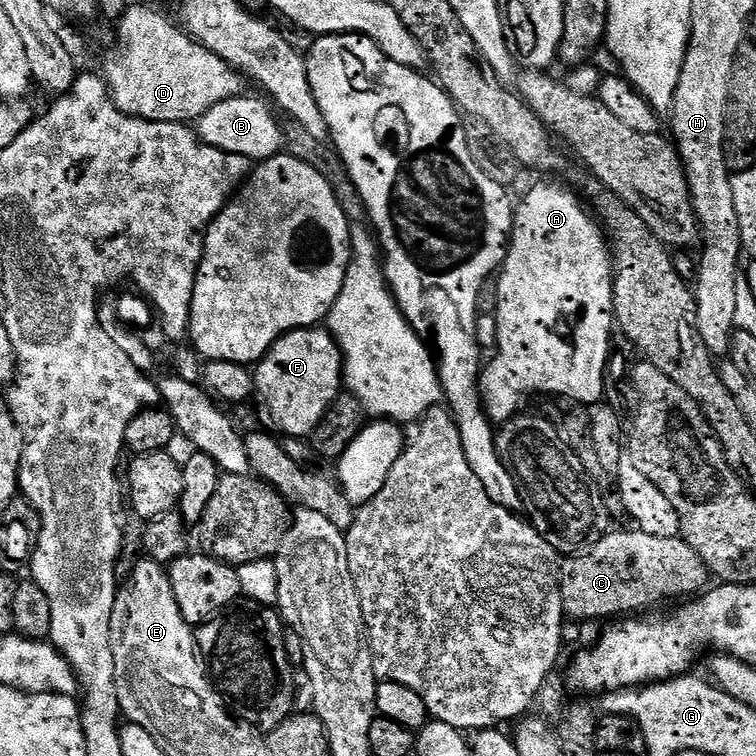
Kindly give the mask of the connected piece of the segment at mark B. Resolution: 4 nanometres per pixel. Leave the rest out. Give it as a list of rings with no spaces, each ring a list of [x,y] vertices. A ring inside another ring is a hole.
[[[248,95],[231,96],[226,102],[218,102],[218,106],[210,106],[210,110],[195,121],[194,131],[203,144],[223,152],[244,156],[250,162],[271,160],[273,156],[281,155],[285,147],[282,124],[276,121],[277,113],[267,99]]]

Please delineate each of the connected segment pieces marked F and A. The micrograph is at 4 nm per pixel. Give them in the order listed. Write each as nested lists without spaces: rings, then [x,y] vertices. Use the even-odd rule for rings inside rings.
[[[320,326],[311,328],[296,328],[285,336],[277,338],[265,356],[254,368],[254,392],[257,397],[264,399],[272,420],[288,438],[311,437],[314,426],[326,414],[326,410],[336,401],[342,391],[342,357],[340,348],[331,332]]]
[[[556,184],[530,189],[524,201],[515,205],[508,257],[497,279],[497,356],[489,364],[487,361],[480,373],[482,403],[493,422],[512,419],[521,411],[524,396],[535,392],[553,392],[553,397],[577,400],[580,406],[591,406],[603,397],[600,395],[604,392],[604,367],[613,343],[612,328],[614,332],[612,254],[601,225],[585,208],[574,193]]]

